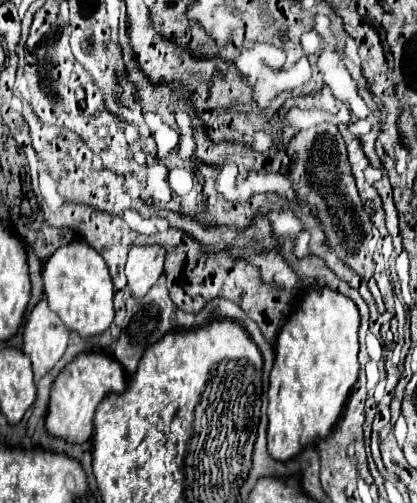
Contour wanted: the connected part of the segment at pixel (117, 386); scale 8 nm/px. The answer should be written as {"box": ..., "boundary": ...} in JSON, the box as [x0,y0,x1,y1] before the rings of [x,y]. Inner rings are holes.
{"box":[47,354,127,444],"boundary":[[[79,354],[71,364],[63,368],[63,372],[57,376],[51,400],[49,400],[49,412],[47,412],[47,432],[55,438],[63,438],[69,444],[83,444],[91,440],[93,436],[93,414],[97,404],[107,394],[121,394],[127,388],[127,376],[117,360],[105,354]]]}

